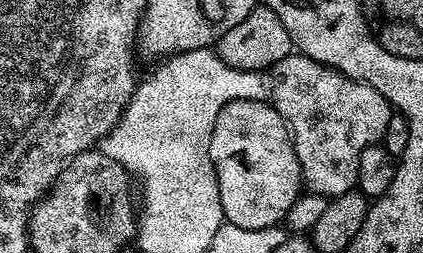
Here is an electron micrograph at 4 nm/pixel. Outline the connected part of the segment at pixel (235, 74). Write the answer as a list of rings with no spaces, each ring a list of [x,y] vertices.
[[[207,47],[179,51],[166,59],[169,60],[159,64],[150,73],[149,79],[142,78],[134,87],[131,101],[121,119],[99,144],[107,157],[119,161],[137,177],[148,171],[209,171],[212,133],[221,110],[236,99],[265,99],[271,91],[262,72],[244,71],[227,65],[216,50]]]

